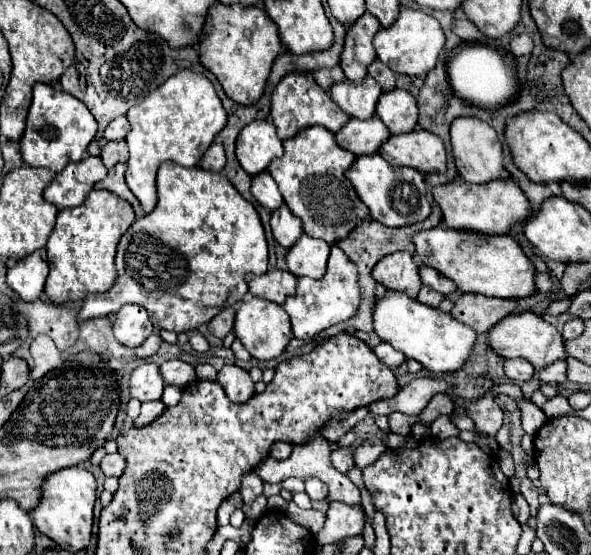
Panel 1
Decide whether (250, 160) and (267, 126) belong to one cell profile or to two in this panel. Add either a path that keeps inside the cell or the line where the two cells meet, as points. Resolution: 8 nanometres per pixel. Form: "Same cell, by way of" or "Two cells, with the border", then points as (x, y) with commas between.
Same cell, by way of (264, 145)

